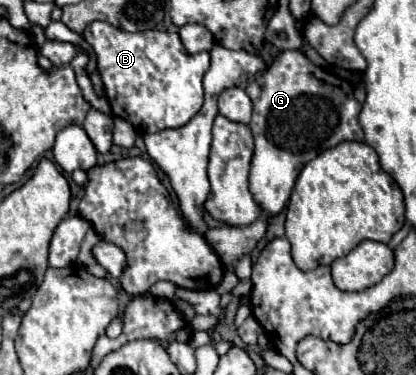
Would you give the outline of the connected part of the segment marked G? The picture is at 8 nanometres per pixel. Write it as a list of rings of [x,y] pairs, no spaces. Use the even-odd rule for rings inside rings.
[[[285,50],[281,52],[265,72],[257,74],[245,88],[249,98],[253,100],[253,118],[251,118],[251,132],[255,138],[255,152],[251,160],[249,170],[249,190],[255,196],[255,200],[261,204],[263,212],[269,216],[279,214],[293,190],[293,184],[301,172],[301,166],[309,160],[313,160],[317,154],[321,154],[327,148],[337,146],[345,140],[363,140],[363,130],[359,126],[359,112],[361,104],[353,98],[349,90],[343,90],[331,74],[327,74],[323,68],[315,66],[307,60],[307,56],[299,50]]]

